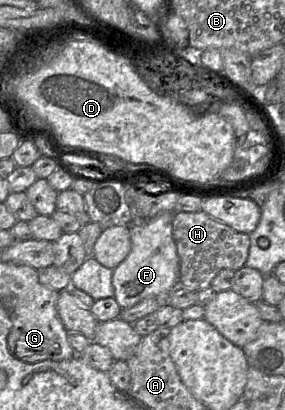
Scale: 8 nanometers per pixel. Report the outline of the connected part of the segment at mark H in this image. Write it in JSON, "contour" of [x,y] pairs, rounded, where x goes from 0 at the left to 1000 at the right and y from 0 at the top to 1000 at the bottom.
{"contour":[[[709,512],[611,517],[604,571],[632,641],[628,698],[698,710],[740,700],[747,678],[779,656],[832,661],[860,649],[877,602],[874,571],[821,561]]]}

